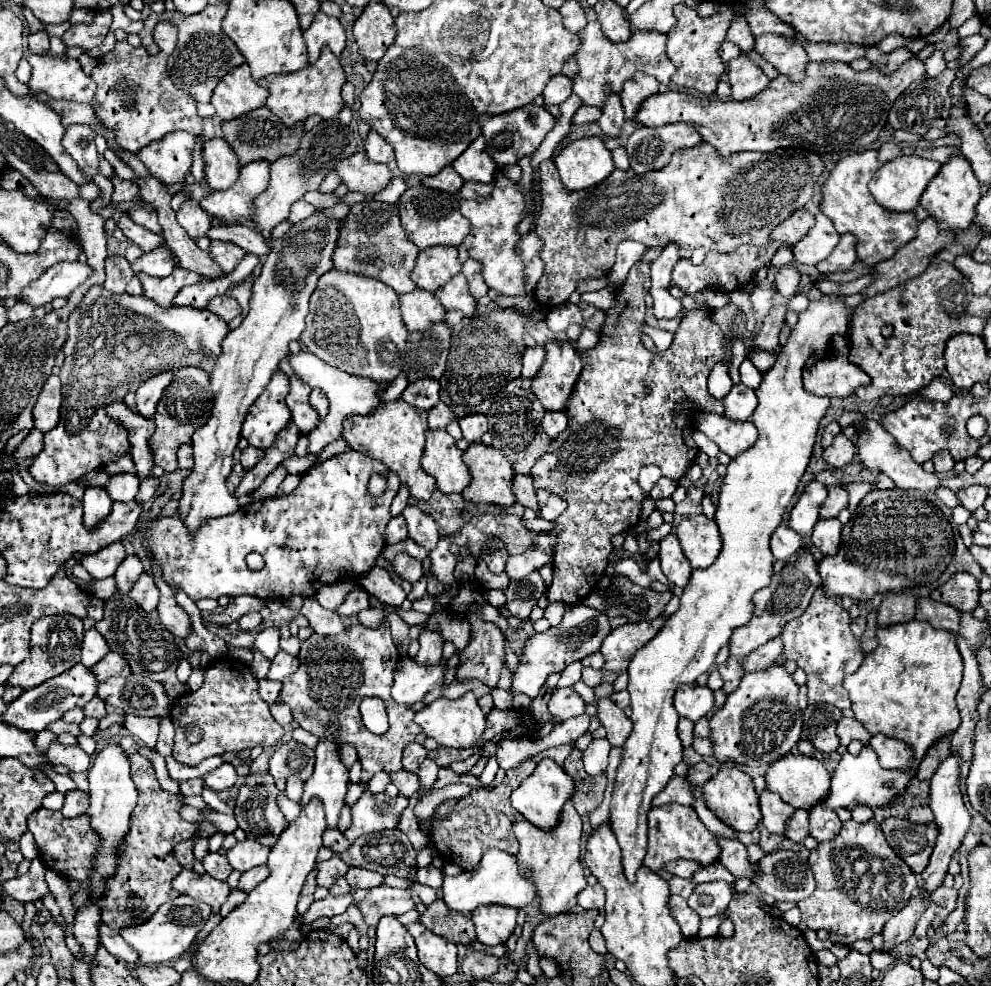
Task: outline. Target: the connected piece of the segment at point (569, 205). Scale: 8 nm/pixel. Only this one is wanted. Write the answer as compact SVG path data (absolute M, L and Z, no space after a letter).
M702 142L690 150L674 152L670 164L662 170L638 176L630 168L616 168L604 182L572 192L560 182L554 162L544 160L540 164L542 214L536 228L542 240L540 258L544 262L544 278L540 278L534 298L538 304L552 308L566 302L580 280L606 276L614 266L616 246L622 240L636 240L642 244L674 242L678 244L680 258L690 258L696 248L704 248L706 252L730 252L742 244L768 244L770 232L812 198L822 170L824 164L806 150L774 150L766 154L732 154L730 158L722 158L710 144Z

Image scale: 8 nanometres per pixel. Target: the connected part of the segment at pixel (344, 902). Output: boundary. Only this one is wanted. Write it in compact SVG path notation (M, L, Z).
M352 892L346 894L346 896L326 896L324 900L318 900L318 902L312 902L312 906L304 912L300 924L304 922L314 922L316 918L320 916L336 916L336 914L342 914L346 912L346 908L352 904Z

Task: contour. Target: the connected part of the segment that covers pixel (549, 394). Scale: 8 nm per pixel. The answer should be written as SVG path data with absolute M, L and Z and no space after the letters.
M548 340L540 372L532 380L532 392L546 410L562 410L582 370L582 360L568 340Z

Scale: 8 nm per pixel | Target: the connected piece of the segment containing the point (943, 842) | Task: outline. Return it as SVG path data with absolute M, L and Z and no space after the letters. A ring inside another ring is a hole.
M950 754L942 766L936 770L932 782L930 782L930 802L928 806L932 808L934 816L936 816L936 822L940 826L940 834L938 834L938 842L934 846L934 854L930 856L930 864L926 866L926 870L920 874L922 878L922 890L924 894L932 894L938 886L942 886L944 882L944 876L948 874L948 864L950 864L950 858L952 858L952 852L962 844L964 840L964 834L970 826L970 814L968 810L964 808L962 804L962 794L960 794L960 762L958 762L958 756L956 754Z

